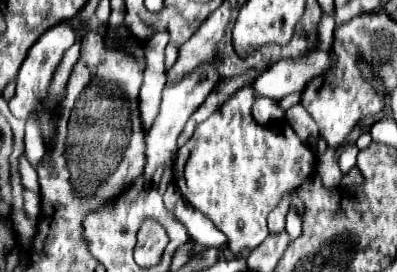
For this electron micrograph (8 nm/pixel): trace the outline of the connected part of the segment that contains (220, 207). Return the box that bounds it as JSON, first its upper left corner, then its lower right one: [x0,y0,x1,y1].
[174,86,314,252]

